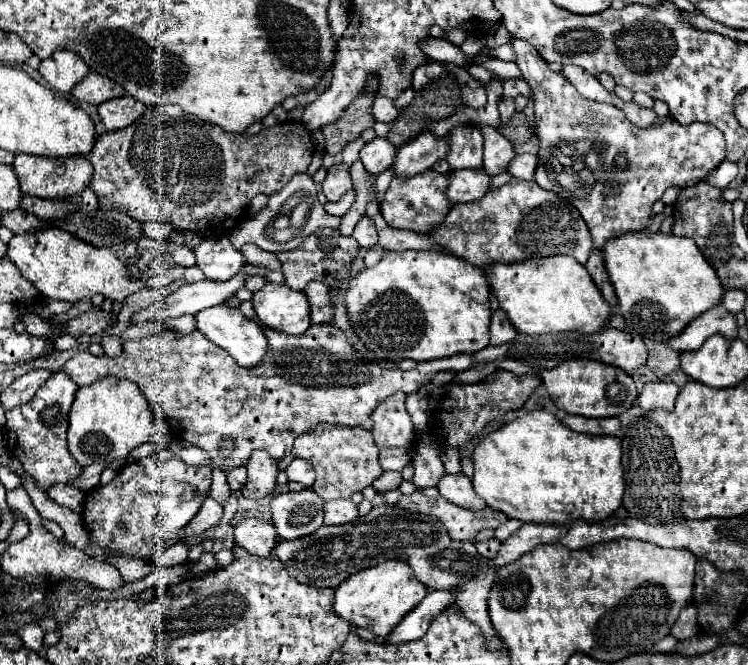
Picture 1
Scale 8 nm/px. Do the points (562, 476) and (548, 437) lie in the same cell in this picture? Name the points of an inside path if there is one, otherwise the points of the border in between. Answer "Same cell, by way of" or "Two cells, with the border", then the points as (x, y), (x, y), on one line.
Same cell, by way of (538, 456)

